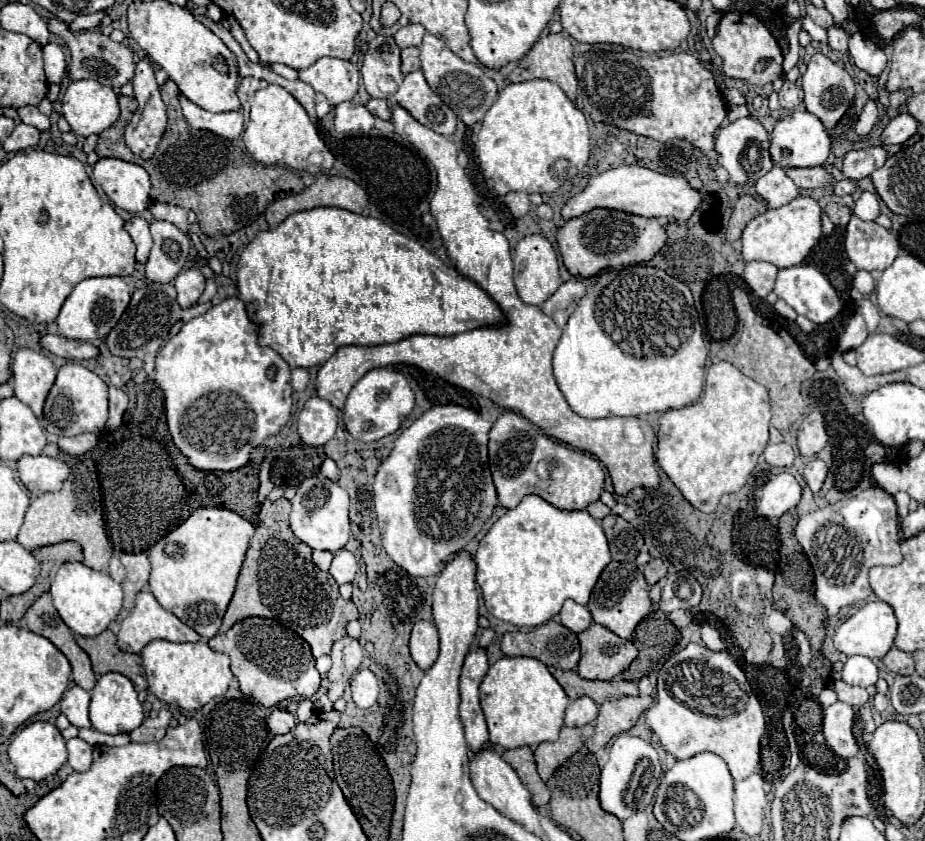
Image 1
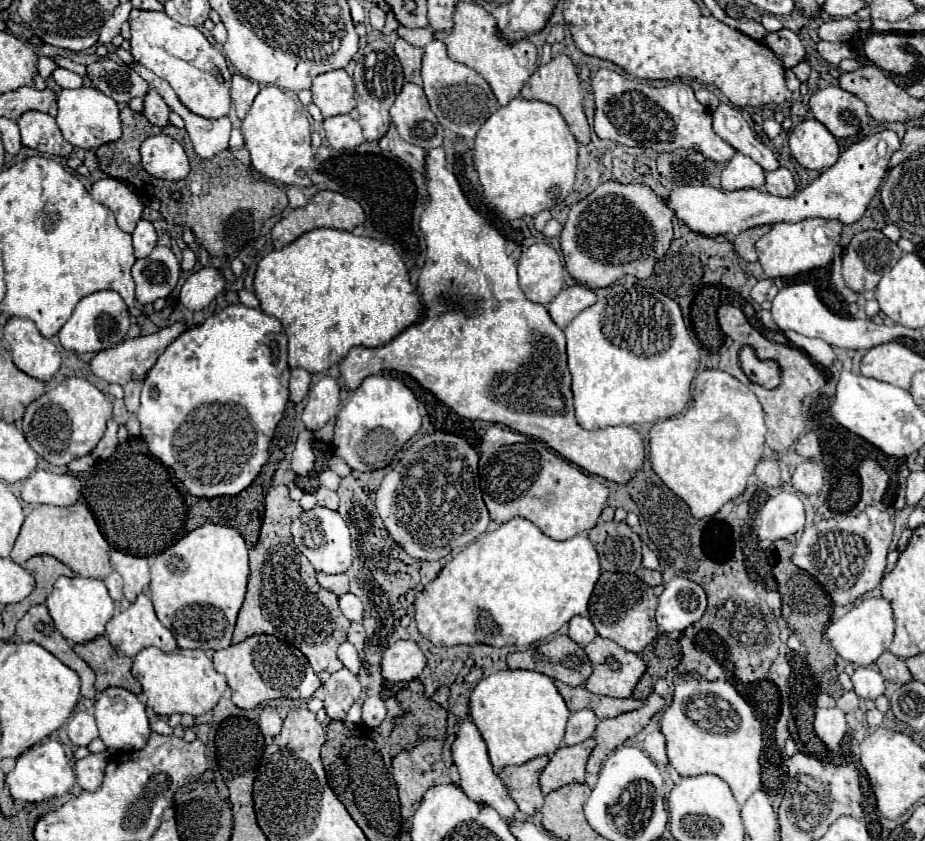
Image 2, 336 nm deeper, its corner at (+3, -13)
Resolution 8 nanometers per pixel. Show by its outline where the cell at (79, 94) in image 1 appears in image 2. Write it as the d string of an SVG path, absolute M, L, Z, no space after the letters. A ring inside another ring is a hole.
M75 88L75 90L61 90L57 98L57 124L67 142L77 148L99 148L101 144L113 142L121 138L121 120L119 120L119 106L113 98L105 96L97 88Z

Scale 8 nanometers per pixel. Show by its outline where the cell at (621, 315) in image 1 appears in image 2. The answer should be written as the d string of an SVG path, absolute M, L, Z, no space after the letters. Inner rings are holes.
M615 284L605 290L605 296L579 312L579 316L565 328L569 370L573 376L575 416L585 430L607 426L631 426L636 430L650 430L657 420L681 414L691 398L691 382L699 368L699 348L693 344L679 304L665 294L645 288L641 284Z

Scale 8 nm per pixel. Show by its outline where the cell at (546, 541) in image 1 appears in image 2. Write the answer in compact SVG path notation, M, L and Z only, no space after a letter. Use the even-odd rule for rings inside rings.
M517 516L467 544L447 562L437 578L415 596L417 630L435 646L529 646L555 634L573 616L587 614L587 604L599 574L597 552L585 534L557 542L545 536L533 522ZM483 612L489 612L493 628L481 624L479 618Z

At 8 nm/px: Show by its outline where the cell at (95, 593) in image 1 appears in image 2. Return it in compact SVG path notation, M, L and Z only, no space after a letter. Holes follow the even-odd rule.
M61 576L51 596L45 602L55 628L69 640L69 642L91 642L97 636L105 634L105 624L115 612L115 602L111 600L105 584L95 578L81 578L81 576Z

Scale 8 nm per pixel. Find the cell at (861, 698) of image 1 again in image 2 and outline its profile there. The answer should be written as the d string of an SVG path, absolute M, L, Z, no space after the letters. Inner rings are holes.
M845 692L839 700L837 700L837 708L843 712L853 712L859 708L859 696L855 692Z

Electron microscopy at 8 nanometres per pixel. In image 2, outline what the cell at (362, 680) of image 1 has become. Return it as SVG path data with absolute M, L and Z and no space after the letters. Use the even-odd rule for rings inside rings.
M377 696L377 698L367 698L363 704L363 724L369 728L377 728L387 716L387 708L385 702Z

